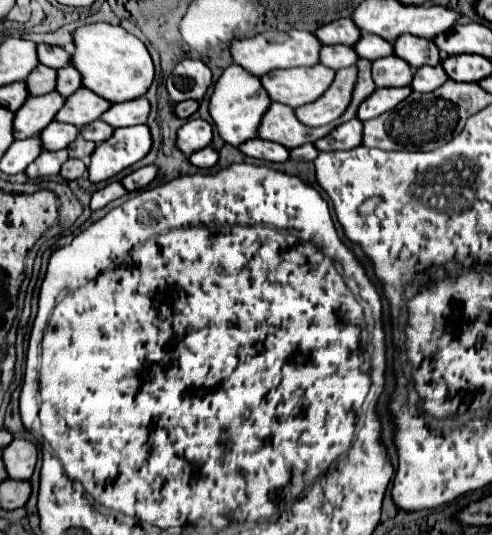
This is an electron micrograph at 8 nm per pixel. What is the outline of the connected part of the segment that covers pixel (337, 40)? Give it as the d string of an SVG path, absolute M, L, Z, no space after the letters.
M341 18L341 20L329 22L329 24L321 26L319 30L315 30L315 36L321 44L353 46L361 34L359 34L359 30L355 30L355 24L351 22L351 18Z

